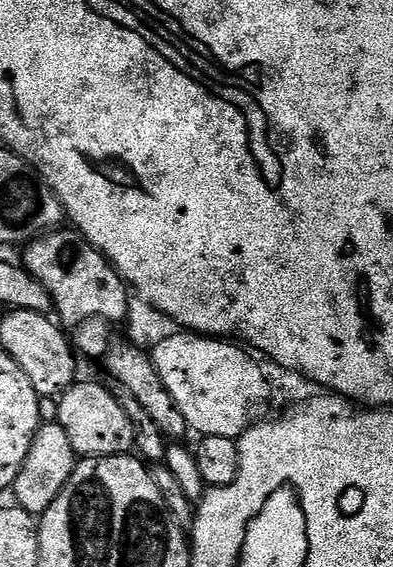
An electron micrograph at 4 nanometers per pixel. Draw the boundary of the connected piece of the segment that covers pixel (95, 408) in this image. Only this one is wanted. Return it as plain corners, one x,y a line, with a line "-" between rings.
76,383
58,396
59,415
57,421
69,437
76,456
96,459
110,455
125,455
134,448
135,434
133,421
129,421
126,406
115,400
111,391
106,391
99,383

